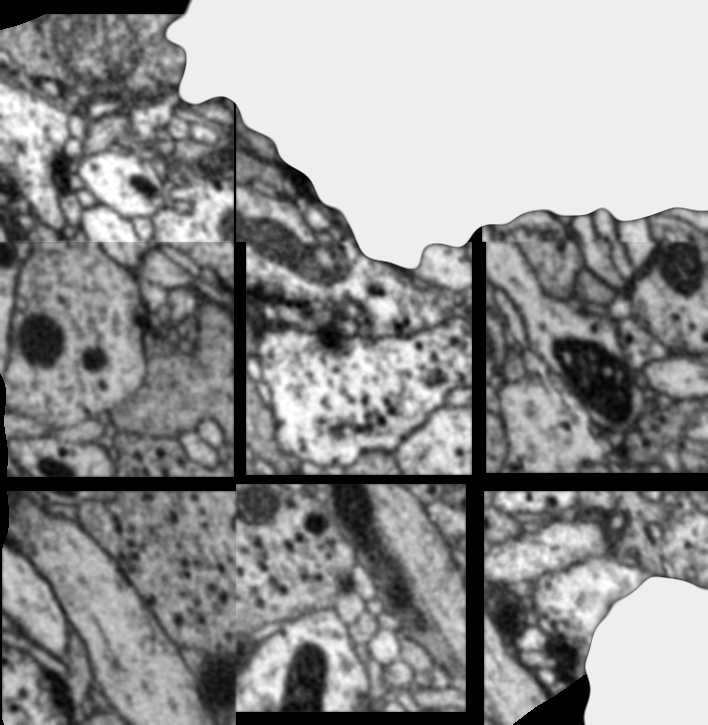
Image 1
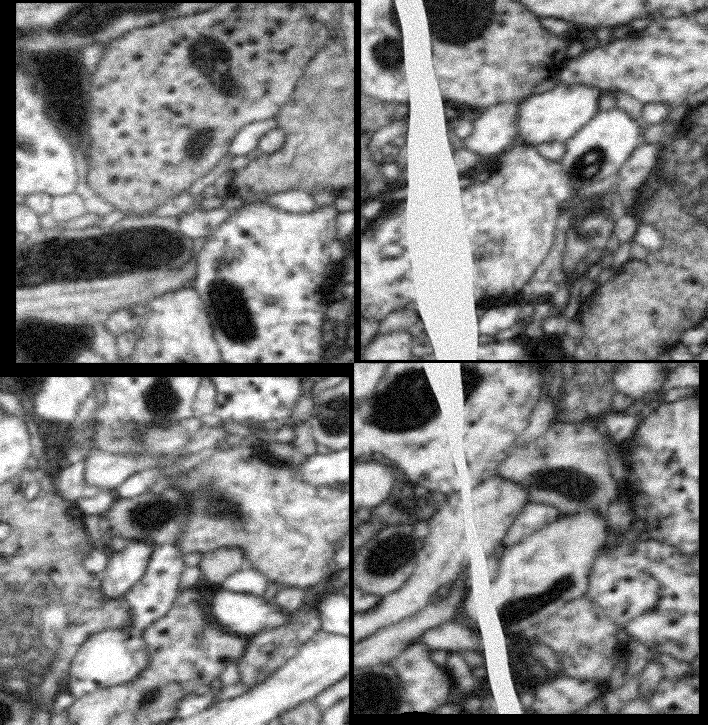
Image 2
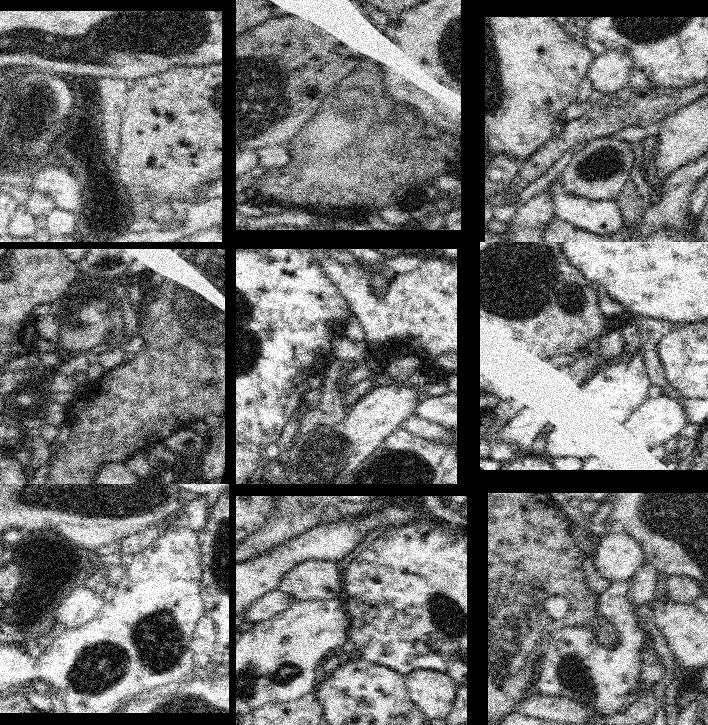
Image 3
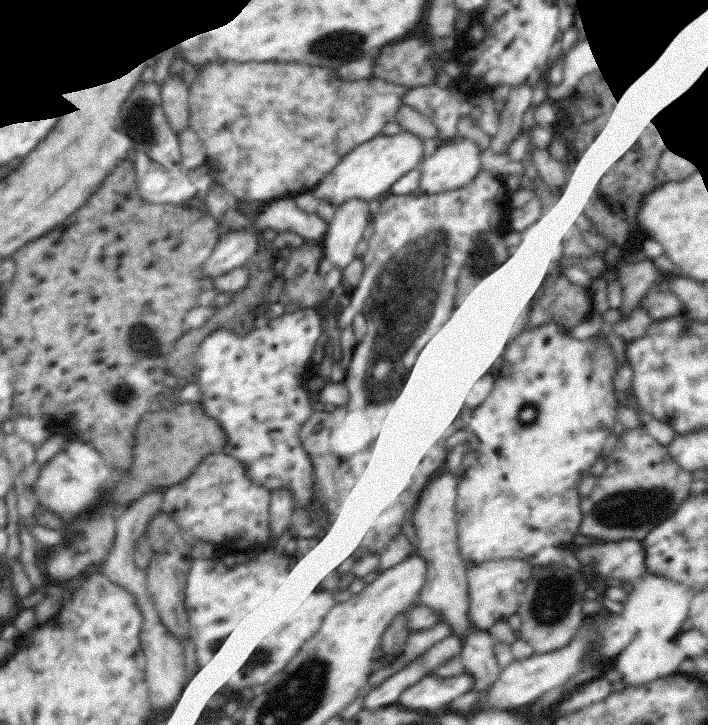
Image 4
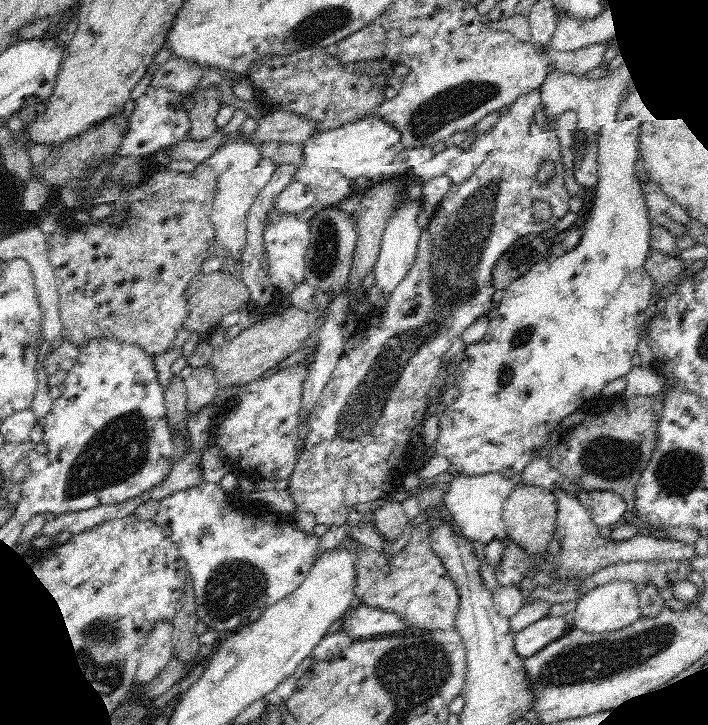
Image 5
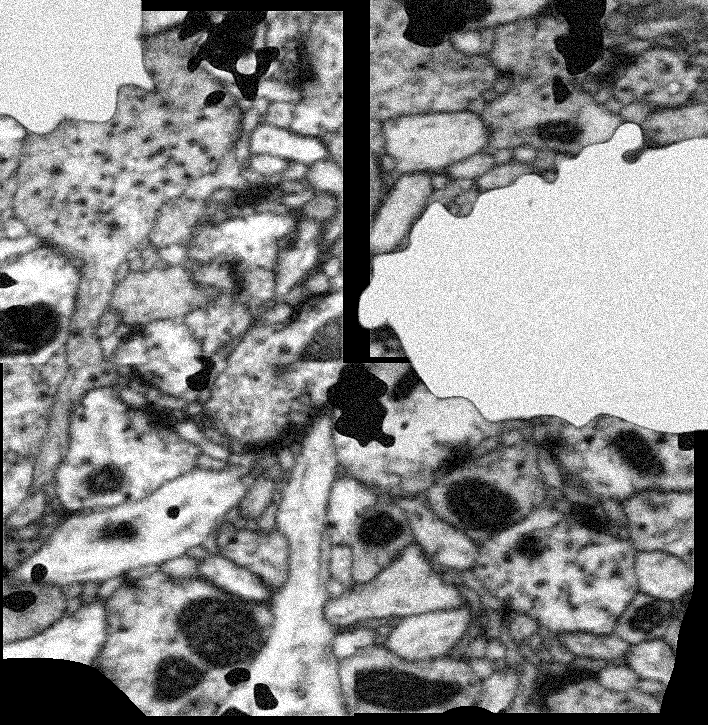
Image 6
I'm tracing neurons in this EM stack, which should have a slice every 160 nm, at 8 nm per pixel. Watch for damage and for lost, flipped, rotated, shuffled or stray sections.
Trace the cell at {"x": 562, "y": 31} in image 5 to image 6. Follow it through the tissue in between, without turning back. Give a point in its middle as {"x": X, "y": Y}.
{"x": 705, "y": 125}

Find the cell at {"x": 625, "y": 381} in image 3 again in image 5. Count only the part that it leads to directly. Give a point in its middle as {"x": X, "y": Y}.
{"x": 361, "y": 151}

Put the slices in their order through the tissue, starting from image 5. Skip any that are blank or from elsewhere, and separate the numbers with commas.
5, 6, 4, 1, 2, 3

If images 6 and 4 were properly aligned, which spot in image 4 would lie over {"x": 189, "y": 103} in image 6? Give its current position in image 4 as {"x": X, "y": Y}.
{"x": 148, "y": 250}

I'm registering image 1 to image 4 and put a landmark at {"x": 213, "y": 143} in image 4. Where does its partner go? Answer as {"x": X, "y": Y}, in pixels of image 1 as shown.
{"x": 93, "y": 401}

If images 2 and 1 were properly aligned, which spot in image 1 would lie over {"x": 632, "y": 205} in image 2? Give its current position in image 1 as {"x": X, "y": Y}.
{"x": 160, "y": 127}

